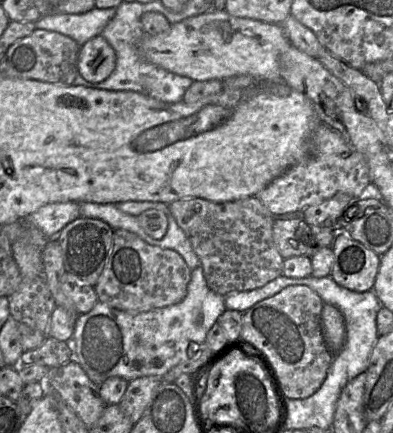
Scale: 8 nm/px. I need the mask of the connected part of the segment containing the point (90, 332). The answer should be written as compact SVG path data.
M83 202L79 207L82 218L102 220L113 230L127 230L150 245L176 251L192 271L187 294L177 304L148 312L130 313L97 302L89 312L78 315L70 341L73 350L71 360L75 360L97 386L110 377L120 377L127 381L144 376L163 378L184 360L191 343L205 343L207 333L226 310L225 299L207 286L200 260L171 212L165 214L168 219L165 236L156 240L145 233L136 216L122 212L115 204Z

